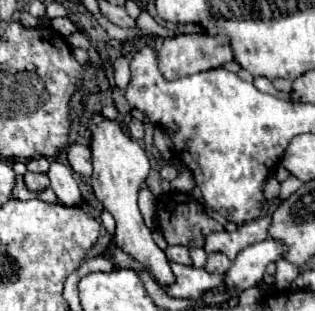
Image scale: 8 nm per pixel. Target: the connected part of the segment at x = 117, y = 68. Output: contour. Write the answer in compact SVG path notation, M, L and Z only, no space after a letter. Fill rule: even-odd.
M120 56L114 62L114 82L116 82L116 88L120 88L120 90L128 88L128 82L130 82L130 64L128 64L126 56Z

